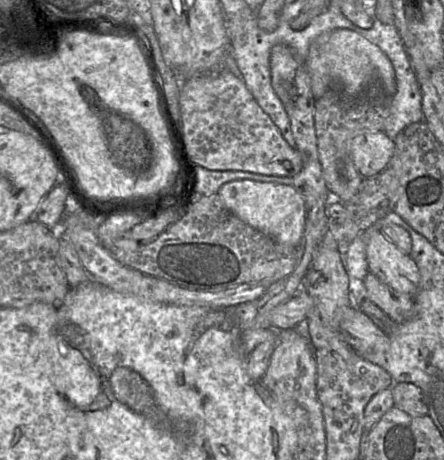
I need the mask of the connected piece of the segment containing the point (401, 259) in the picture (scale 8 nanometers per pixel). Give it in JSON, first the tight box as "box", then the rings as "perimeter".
{"box":[366,228,420,296],"perimeter":[[[370,228],[366,254],[369,271],[392,289],[415,296],[420,284],[420,273],[410,254],[403,253],[382,232]]]}

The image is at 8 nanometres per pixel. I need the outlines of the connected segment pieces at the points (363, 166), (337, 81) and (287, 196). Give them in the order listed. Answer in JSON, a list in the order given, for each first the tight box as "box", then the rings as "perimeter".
[{"box":[349,131,395,178],"perimeter":[[[384,131],[364,132],[349,145],[354,165],[363,178],[372,178],[388,167],[395,143]]]},{"box":[305,29,396,101],"perimeter":[[[333,29],[319,35],[310,45],[305,65],[315,101],[332,87],[338,87],[347,97],[359,96],[373,83],[381,84],[388,95],[396,93],[395,69],[388,56],[376,44],[350,29]]]},{"box":[217,180,305,247],"perimeter":[[[234,180],[221,186],[217,192],[225,206],[254,229],[277,242],[297,247],[305,229],[305,203],[293,185],[254,180]]]}]

